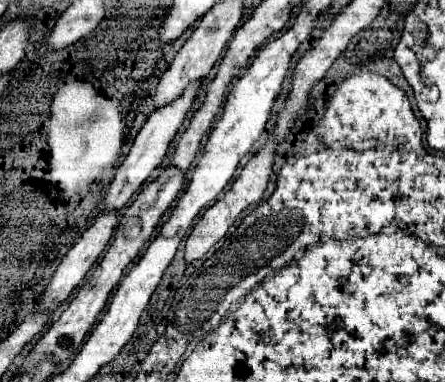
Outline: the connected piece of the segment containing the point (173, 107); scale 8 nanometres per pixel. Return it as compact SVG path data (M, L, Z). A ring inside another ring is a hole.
M203 80L189 82L189 88L185 88L179 98L171 100L169 104L165 104L165 106L161 106L161 108L157 108L157 110L153 110L149 114L147 122L141 126L141 130L139 130L133 146L131 146L127 158L117 168L117 174L115 174L115 178L113 178L111 186L109 186L109 192L105 196L105 208L117 208L117 210L121 210L133 198L133 194L141 188L141 184L159 168L159 164L163 162L163 158L167 154L169 144L173 142L175 134L179 132L179 128L181 128L181 124L183 124L183 120L187 116L187 112L191 110L191 106L193 106L199 90L201 90L201 84L203 84Z

